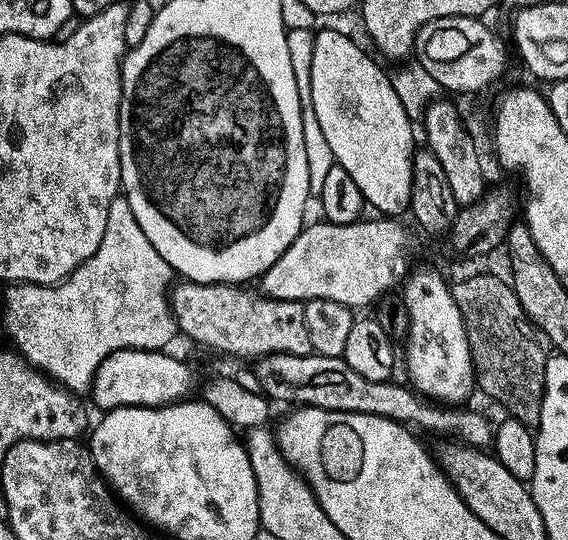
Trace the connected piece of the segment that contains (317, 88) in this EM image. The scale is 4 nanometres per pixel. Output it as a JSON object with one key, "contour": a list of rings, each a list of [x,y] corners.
{"contour":[[[325,30],[320,33],[318,31],[315,36],[315,53],[312,61],[312,106],[315,108],[315,114],[319,119],[319,124],[322,125],[323,136],[327,139],[327,144],[330,145],[334,161],[351,176],[355,184],[359,185],[359,190],[363,192],[366,203],[373,209],[373,207],[383,213],[387,218],[399,218],[401,214],[405,215],[410,211],[411,196],[413,195],[413,178],[414,178],[414,156],[417,151],[417,144],[415,144],[415,128],[413,121],[405,112],[397,92],[394,90],[392,77],[369,56],[357,44],[355,44],[349,37],[341,32],[335,30]]]}

